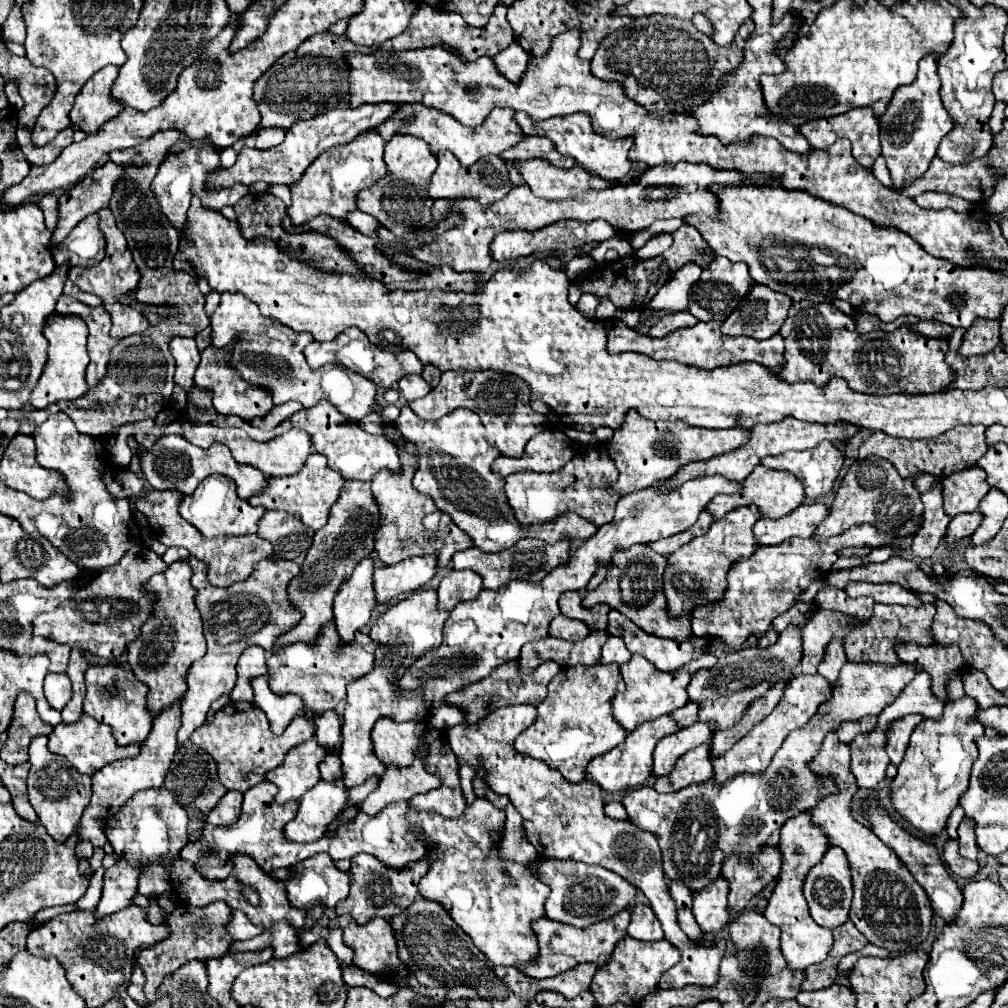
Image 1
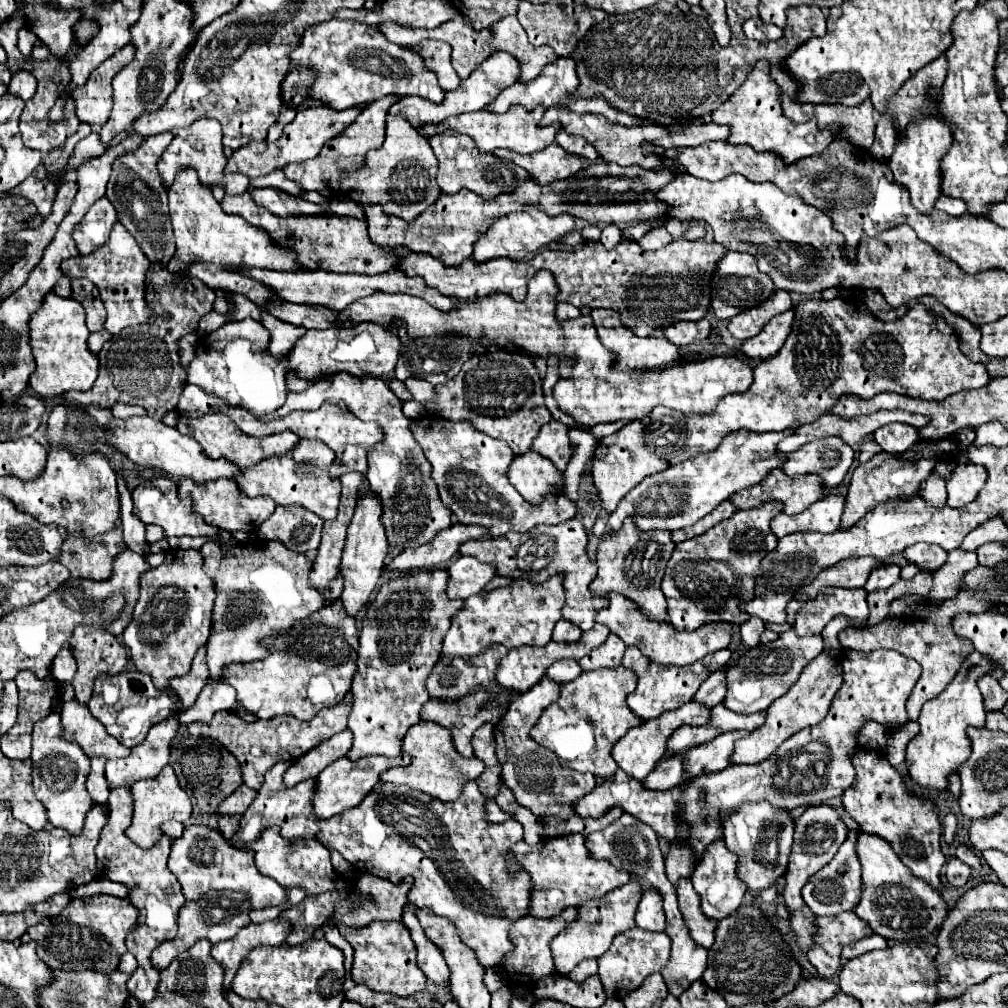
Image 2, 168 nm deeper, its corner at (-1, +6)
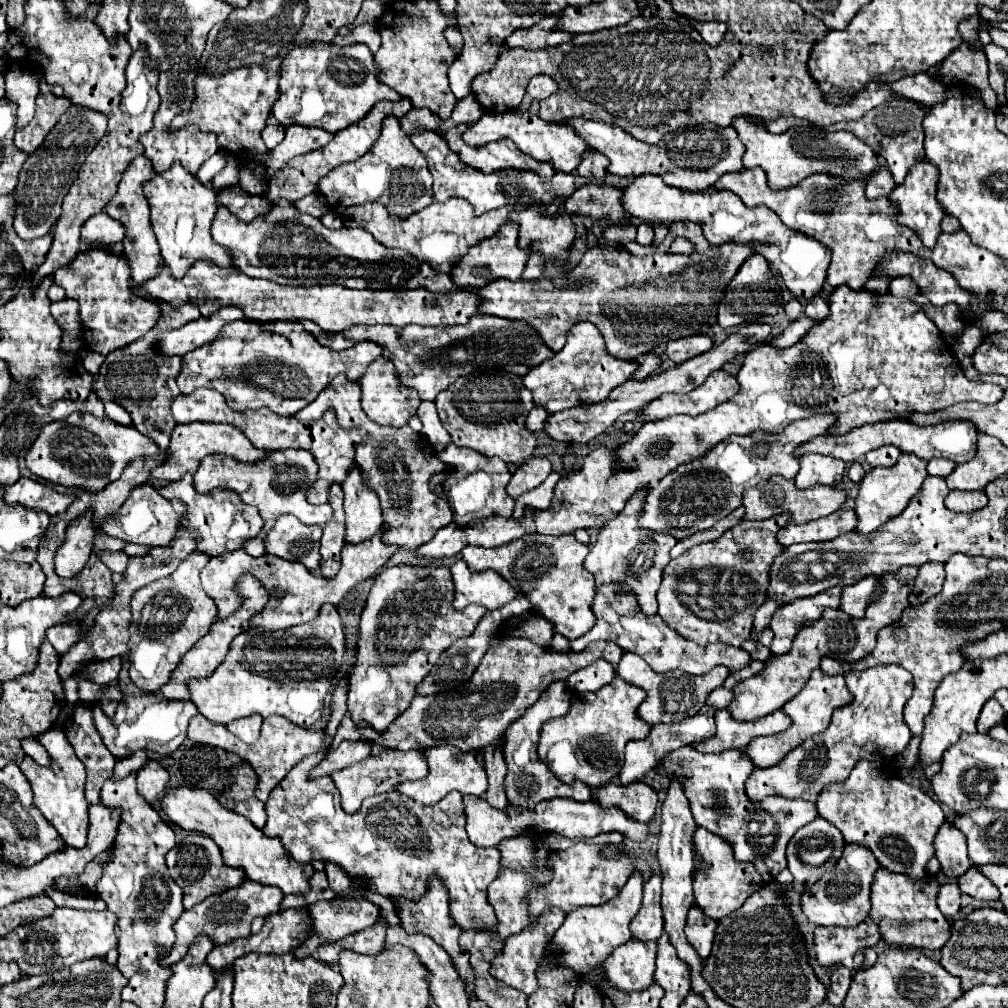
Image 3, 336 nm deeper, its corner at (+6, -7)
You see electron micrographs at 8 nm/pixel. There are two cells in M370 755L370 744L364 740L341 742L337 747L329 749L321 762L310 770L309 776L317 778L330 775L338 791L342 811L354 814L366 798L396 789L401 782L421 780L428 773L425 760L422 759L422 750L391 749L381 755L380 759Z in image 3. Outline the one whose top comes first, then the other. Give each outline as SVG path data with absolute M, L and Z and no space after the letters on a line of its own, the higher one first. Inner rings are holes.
M346 741L329 749L319 764L310 770L310 778L324 777L370 757L370 744L366 741Z
M391 749L387 754L381 755L380 759L368 757L341 771L333 772L330 774L330 779L333 779L334 787L338 791L342 811L354 814L366 798L396 789L401 782L421 780L426 773L428 768L425 760L422 759L422 750Z

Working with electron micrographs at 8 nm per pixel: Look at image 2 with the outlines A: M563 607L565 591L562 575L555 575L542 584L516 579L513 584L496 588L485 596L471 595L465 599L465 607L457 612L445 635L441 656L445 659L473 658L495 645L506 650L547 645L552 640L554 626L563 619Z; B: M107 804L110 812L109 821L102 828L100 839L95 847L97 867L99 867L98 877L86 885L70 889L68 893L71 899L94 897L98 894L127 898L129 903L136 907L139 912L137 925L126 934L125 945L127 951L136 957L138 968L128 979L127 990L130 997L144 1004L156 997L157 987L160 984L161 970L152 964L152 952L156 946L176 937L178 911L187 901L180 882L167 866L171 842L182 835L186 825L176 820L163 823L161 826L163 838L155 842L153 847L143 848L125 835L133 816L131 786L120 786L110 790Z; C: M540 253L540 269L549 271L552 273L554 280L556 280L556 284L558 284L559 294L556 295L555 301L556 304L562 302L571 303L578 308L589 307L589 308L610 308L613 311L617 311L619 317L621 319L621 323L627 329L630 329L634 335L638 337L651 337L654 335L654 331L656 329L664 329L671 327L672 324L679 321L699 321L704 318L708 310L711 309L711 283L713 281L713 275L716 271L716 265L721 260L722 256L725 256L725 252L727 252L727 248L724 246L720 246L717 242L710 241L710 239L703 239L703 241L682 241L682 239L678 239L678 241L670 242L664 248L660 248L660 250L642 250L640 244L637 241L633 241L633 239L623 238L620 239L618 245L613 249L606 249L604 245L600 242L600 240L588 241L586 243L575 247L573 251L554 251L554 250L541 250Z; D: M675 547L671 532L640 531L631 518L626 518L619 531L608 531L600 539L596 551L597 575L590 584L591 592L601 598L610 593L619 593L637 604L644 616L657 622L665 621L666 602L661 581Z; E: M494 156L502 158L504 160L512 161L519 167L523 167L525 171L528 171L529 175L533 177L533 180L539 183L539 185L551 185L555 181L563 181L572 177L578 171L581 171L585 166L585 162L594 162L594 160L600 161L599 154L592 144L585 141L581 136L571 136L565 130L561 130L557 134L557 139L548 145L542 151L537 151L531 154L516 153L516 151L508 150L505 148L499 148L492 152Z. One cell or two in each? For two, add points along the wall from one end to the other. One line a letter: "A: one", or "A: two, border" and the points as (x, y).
A: one
B: two, border (98, 877), (105, 876), (110, 880), (123, 884), (128, 889), (127, 897)
C: one
D: one
E: two, border (554, 142), (565, 151), (577, 154), (585, 161)

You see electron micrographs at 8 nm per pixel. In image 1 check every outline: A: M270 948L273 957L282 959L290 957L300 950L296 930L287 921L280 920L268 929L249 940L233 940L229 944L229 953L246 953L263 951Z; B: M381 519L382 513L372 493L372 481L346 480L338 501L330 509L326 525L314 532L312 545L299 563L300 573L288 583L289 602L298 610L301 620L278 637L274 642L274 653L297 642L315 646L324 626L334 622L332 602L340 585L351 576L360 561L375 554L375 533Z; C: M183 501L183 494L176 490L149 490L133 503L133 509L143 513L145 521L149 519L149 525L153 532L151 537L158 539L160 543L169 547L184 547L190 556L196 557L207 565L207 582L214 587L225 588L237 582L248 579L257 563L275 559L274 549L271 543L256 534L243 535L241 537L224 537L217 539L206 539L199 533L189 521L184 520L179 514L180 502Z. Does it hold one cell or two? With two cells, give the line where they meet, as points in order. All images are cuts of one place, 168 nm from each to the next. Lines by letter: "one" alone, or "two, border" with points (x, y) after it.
A: one
B: one
C: one

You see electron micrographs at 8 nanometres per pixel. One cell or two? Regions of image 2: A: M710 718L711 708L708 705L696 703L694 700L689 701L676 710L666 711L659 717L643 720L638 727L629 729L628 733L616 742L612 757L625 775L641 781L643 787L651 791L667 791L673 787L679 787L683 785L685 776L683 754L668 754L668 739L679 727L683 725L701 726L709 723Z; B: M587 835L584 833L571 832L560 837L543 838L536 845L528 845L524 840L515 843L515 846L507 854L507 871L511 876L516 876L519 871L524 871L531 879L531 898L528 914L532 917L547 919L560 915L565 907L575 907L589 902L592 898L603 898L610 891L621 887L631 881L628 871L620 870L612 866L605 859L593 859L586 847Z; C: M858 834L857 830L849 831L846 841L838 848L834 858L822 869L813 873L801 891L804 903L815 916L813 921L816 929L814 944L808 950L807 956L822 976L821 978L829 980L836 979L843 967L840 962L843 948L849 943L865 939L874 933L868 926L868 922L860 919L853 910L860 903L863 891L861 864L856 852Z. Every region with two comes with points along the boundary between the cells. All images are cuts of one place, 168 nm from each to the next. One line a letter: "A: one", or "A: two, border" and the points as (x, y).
A: two, border (668, 754), (653, 767), (641, 782)
B: one
C: two, border (852, 910), (844, 910), (835, 915), (815, 916)

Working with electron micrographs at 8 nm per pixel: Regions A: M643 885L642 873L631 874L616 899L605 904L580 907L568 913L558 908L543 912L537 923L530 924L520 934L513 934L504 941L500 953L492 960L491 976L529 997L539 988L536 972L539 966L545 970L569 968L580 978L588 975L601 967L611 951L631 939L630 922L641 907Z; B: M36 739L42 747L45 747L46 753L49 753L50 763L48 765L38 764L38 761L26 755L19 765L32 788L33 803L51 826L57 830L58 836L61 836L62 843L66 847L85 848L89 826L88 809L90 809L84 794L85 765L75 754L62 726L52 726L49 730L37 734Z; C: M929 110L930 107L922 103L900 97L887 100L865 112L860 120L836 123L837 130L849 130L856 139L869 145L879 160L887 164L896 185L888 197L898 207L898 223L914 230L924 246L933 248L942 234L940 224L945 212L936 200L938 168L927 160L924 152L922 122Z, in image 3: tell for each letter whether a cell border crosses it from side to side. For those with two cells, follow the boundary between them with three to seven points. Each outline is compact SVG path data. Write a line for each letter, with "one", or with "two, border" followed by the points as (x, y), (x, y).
A: two, border (566, 913), (560, 926), (549, 940), (547, 949), (537, 960), (539, 965)
B: one
C: two, border (924, 157), (919, 159), (905, 173), (901, 182), (896, 185)

